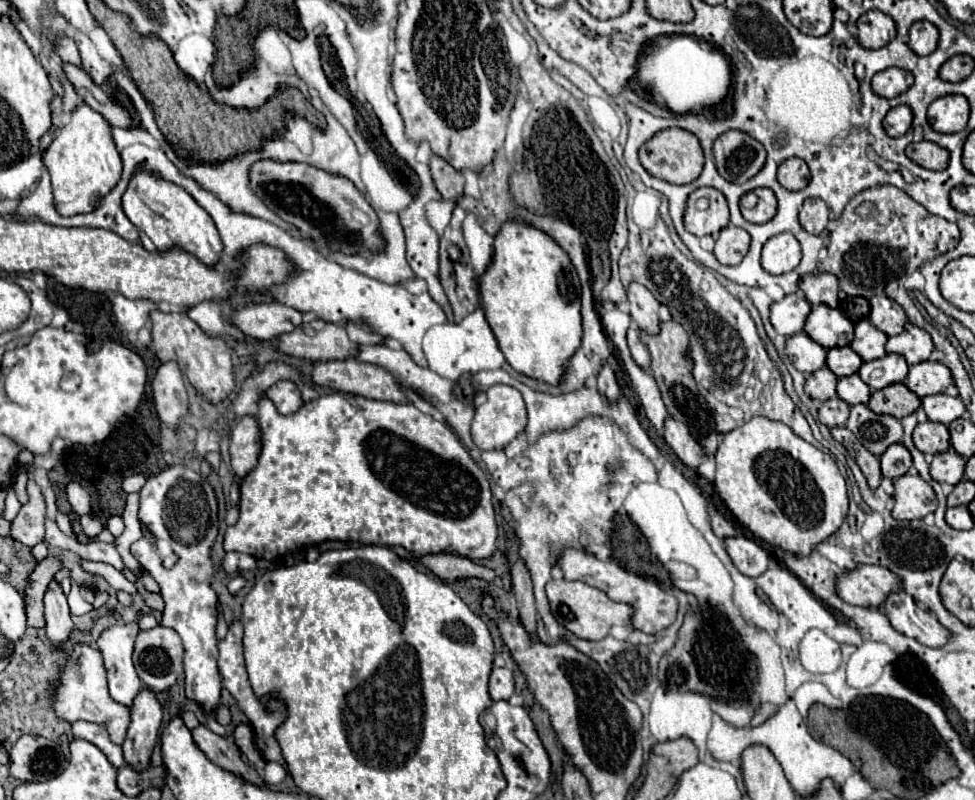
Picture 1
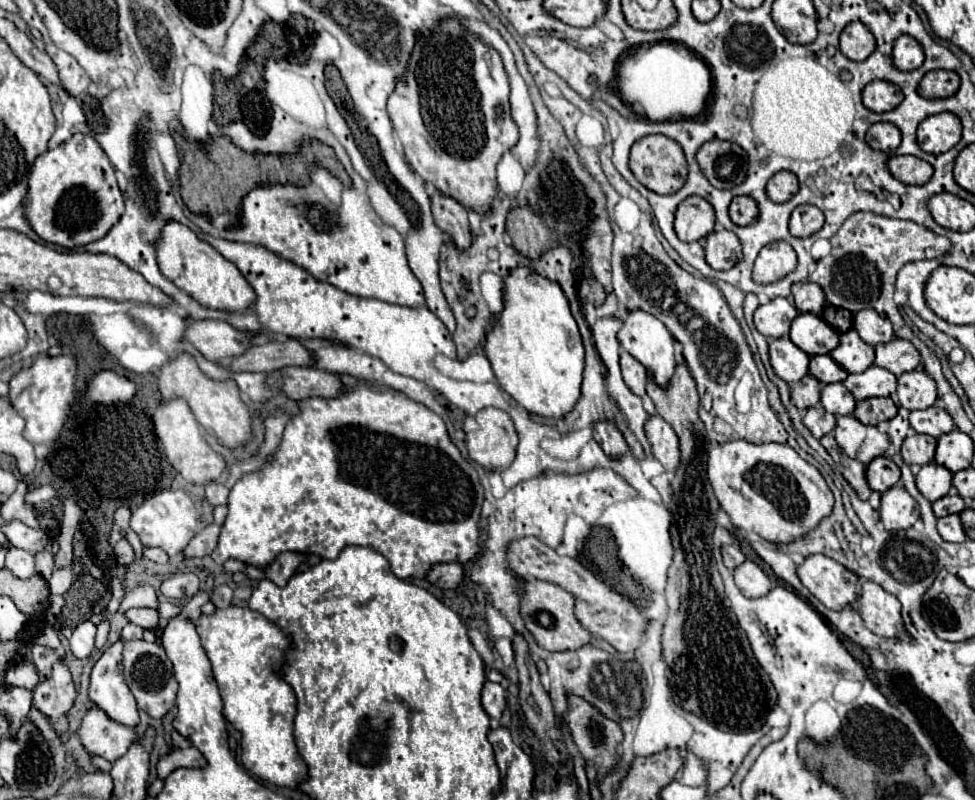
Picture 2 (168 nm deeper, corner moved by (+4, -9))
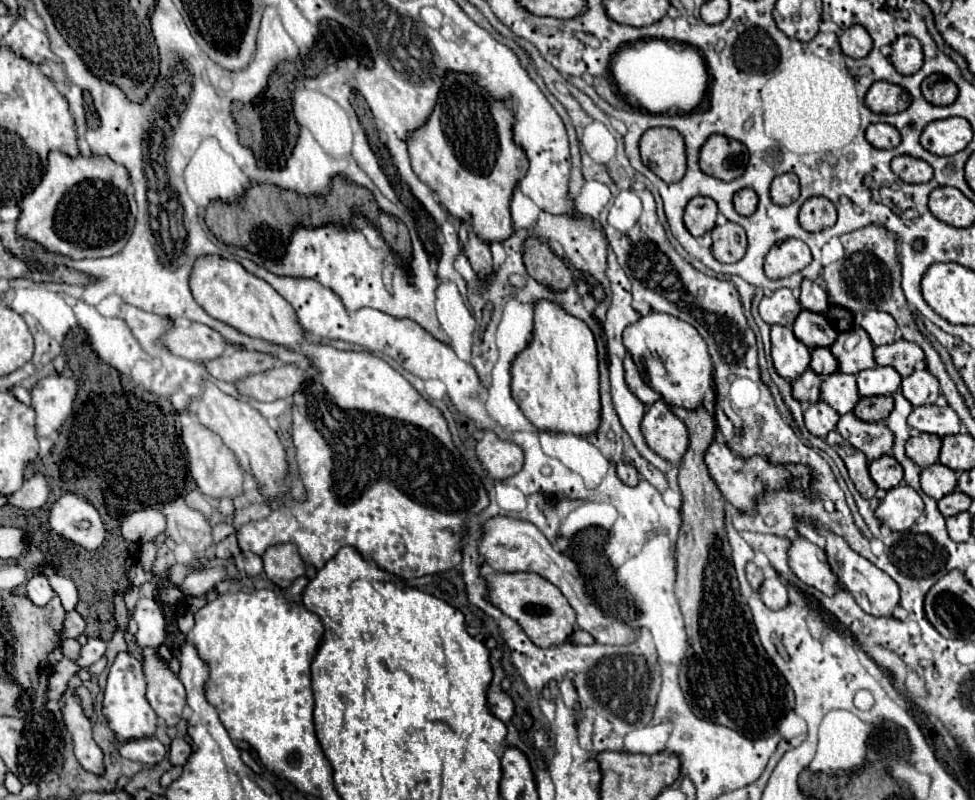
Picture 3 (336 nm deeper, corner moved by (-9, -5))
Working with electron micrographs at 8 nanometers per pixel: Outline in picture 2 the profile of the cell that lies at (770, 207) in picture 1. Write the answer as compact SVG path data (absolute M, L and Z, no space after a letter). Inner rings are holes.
M736 196L730 202L730 220L738 226L746 226L754 222L758 216L758 204L750 196Z

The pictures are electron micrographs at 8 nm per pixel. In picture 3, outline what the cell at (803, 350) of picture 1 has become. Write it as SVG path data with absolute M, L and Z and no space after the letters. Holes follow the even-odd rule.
M777 324L771 326L771 356L777 374L791 382L799 378L811 362L811 350L791 334L791 328Z

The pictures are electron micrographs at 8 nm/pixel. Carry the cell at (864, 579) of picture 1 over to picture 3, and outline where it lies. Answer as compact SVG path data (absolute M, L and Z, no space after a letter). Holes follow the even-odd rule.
M801 536L791 542L789 566L801 582L817 588L825 596L833 596L841 590L839 578L835 578L835 572L827 566L827 554L823 554L823 548Z

